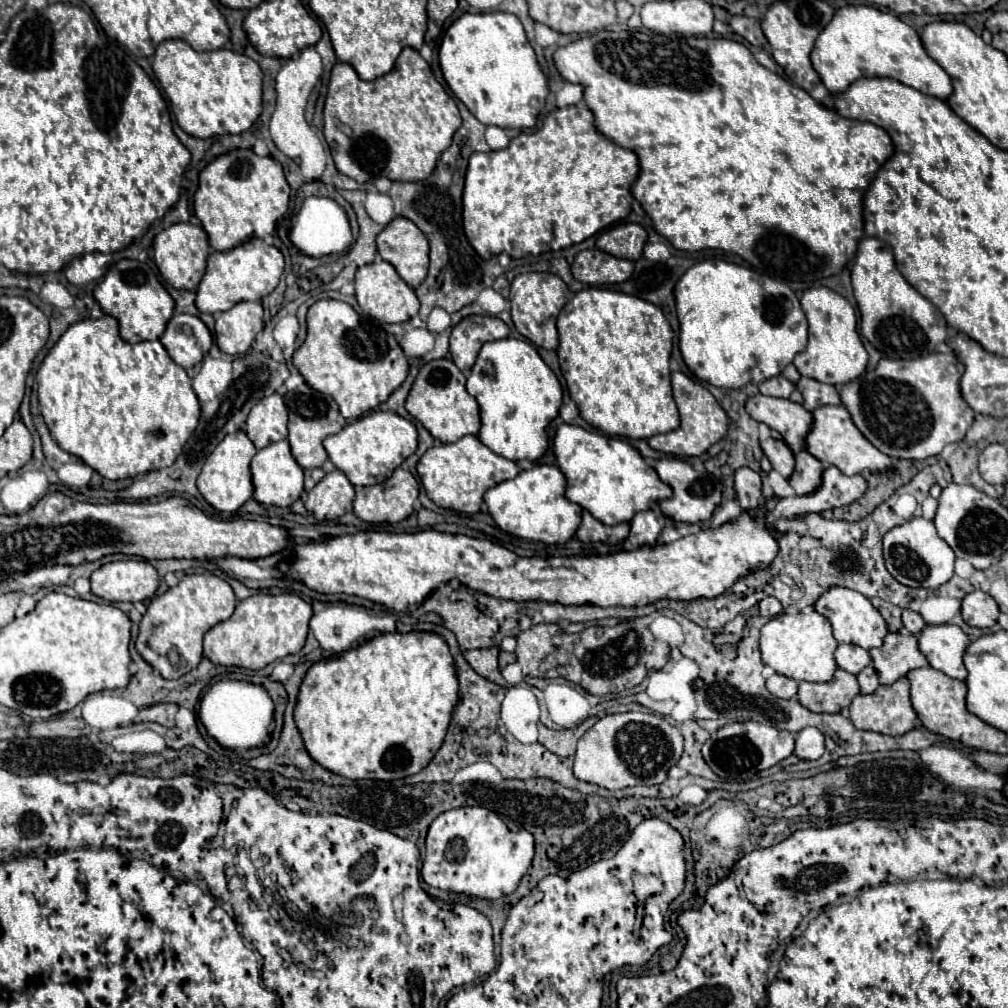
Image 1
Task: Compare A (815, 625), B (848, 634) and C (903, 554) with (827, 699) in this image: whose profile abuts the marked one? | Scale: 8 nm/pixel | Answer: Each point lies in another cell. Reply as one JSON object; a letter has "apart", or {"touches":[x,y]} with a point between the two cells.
{"A":{"touches":[819,681]},"B":"apart","C":"apart"}

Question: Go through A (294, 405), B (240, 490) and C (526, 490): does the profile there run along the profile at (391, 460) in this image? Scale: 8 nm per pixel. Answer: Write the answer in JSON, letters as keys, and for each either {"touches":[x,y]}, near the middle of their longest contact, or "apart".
{"A":{"touches":[328,436]},"B":"apart","C":"apart"}

